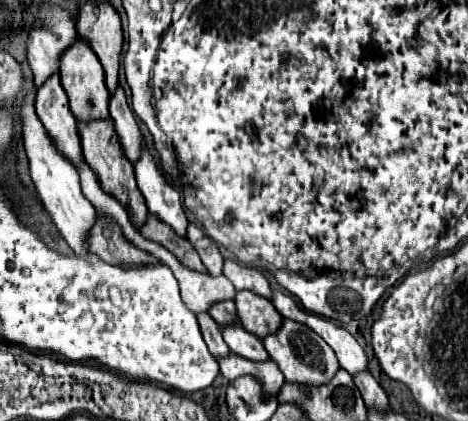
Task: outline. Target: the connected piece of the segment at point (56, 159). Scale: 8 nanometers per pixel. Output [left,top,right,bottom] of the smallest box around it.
[21,91,95,253]

